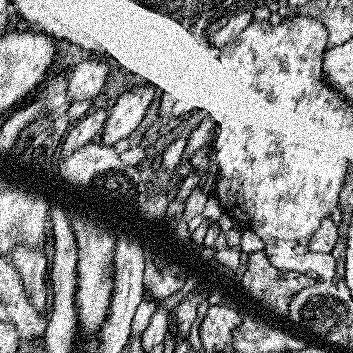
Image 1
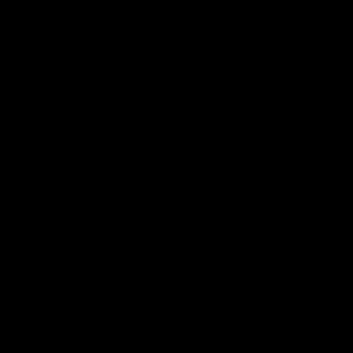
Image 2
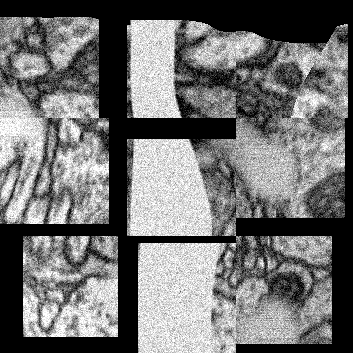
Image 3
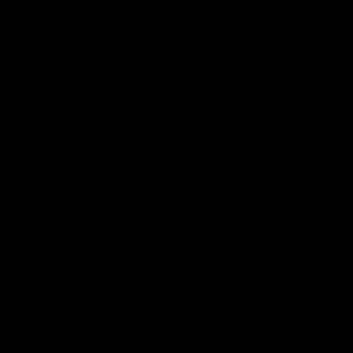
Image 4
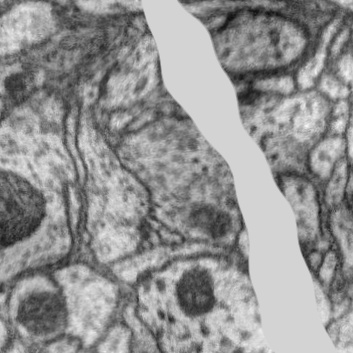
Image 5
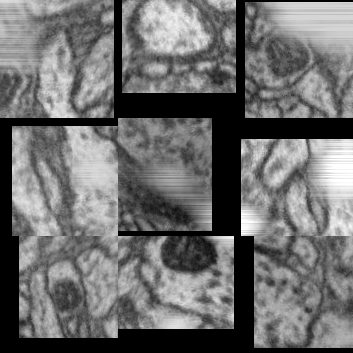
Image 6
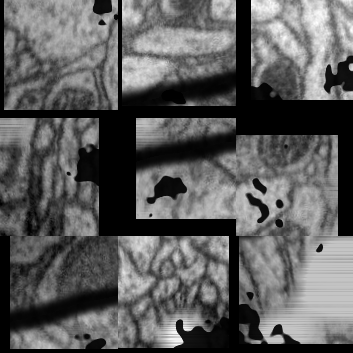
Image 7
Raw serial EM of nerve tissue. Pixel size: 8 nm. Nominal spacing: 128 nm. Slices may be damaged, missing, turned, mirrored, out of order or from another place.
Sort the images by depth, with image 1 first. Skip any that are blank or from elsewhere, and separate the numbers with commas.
1, 7, 3, 5, 6

